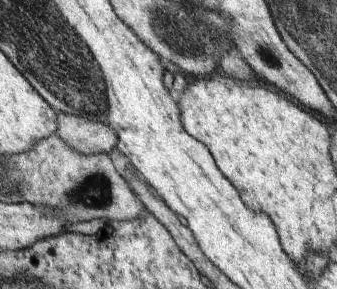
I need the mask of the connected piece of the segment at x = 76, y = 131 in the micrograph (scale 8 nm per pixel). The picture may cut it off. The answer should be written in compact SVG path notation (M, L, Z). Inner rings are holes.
M65 112L58 113L57 134L66 144L85 155L106 154L117 145L116 130L105 122L84 118Z

